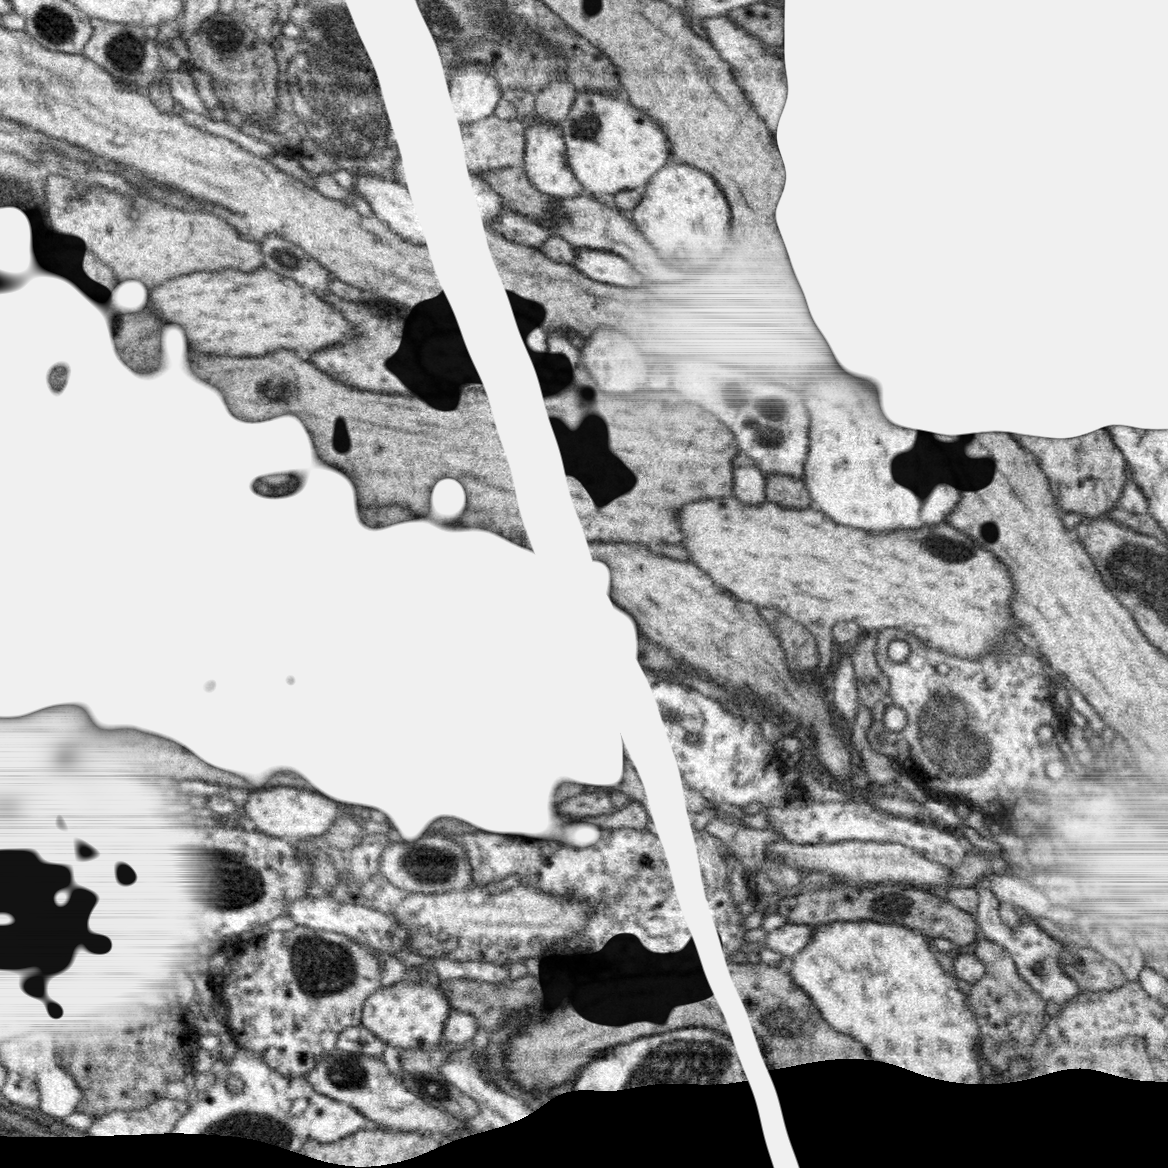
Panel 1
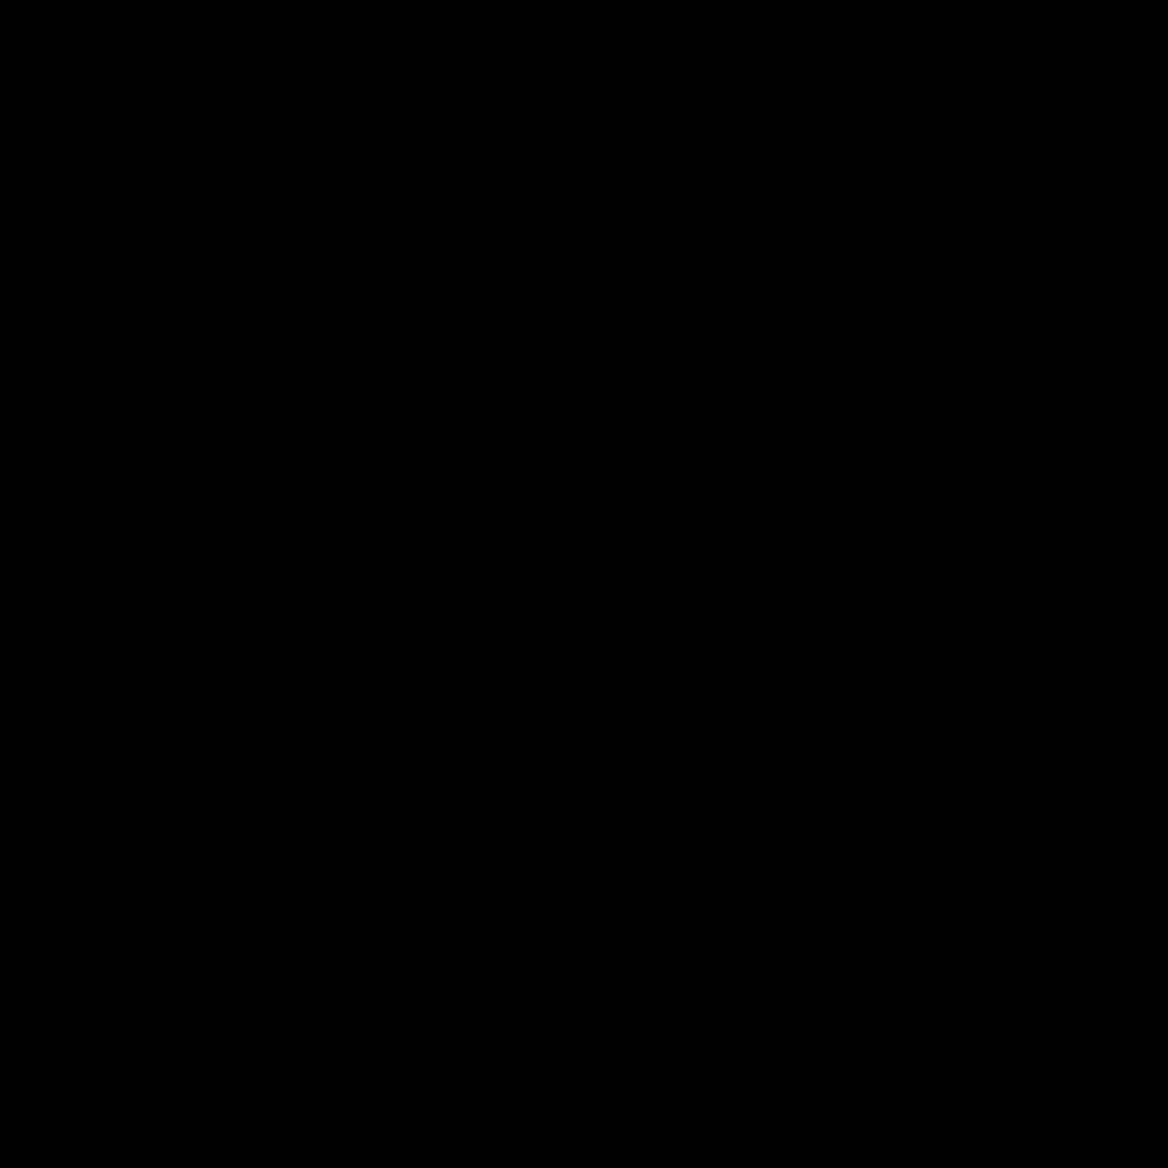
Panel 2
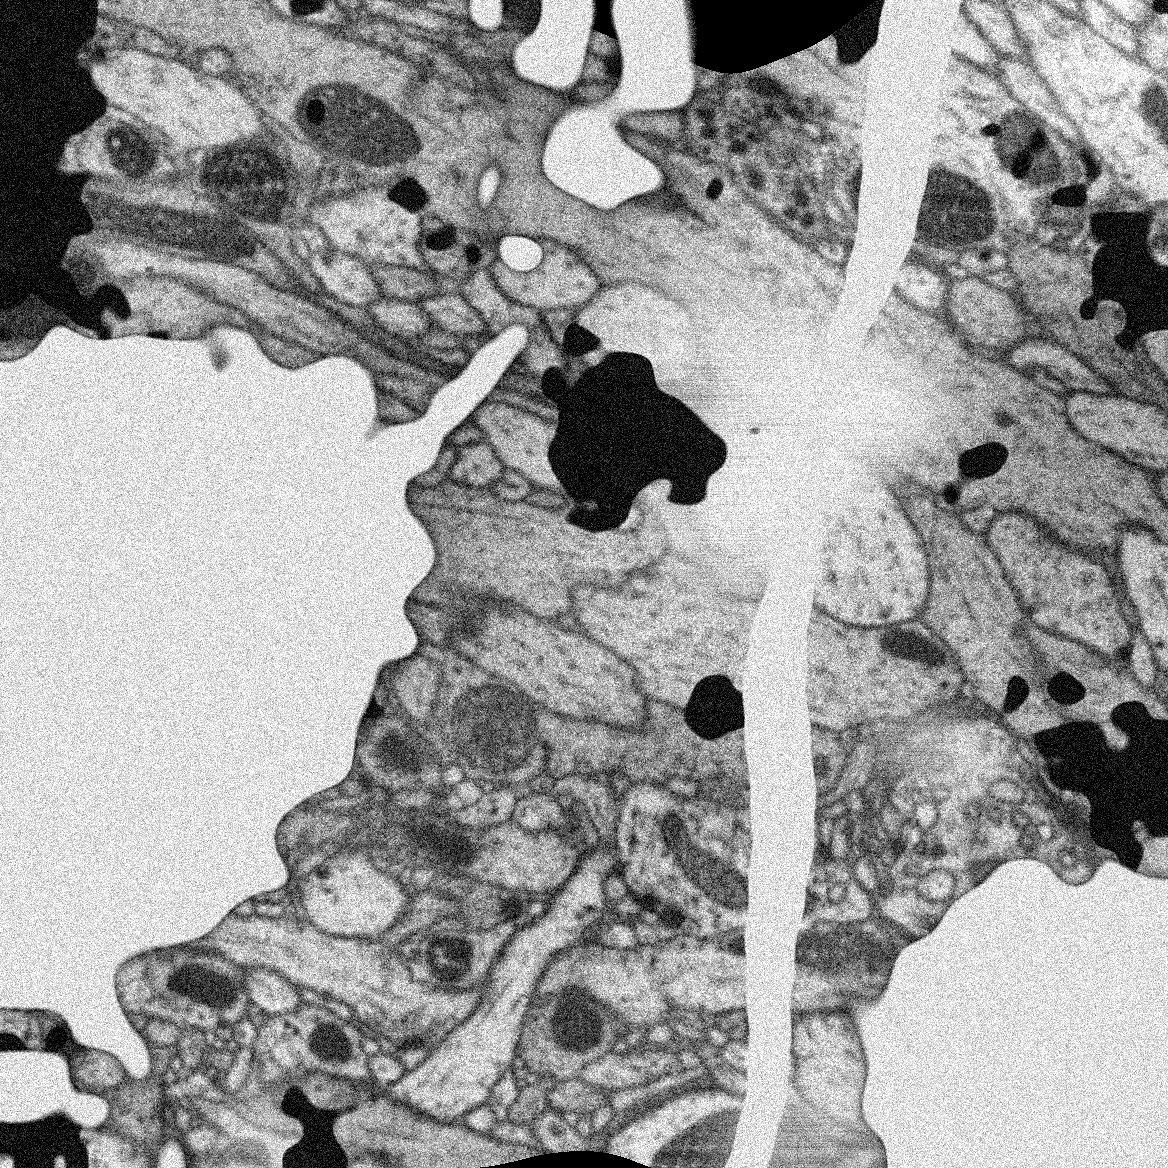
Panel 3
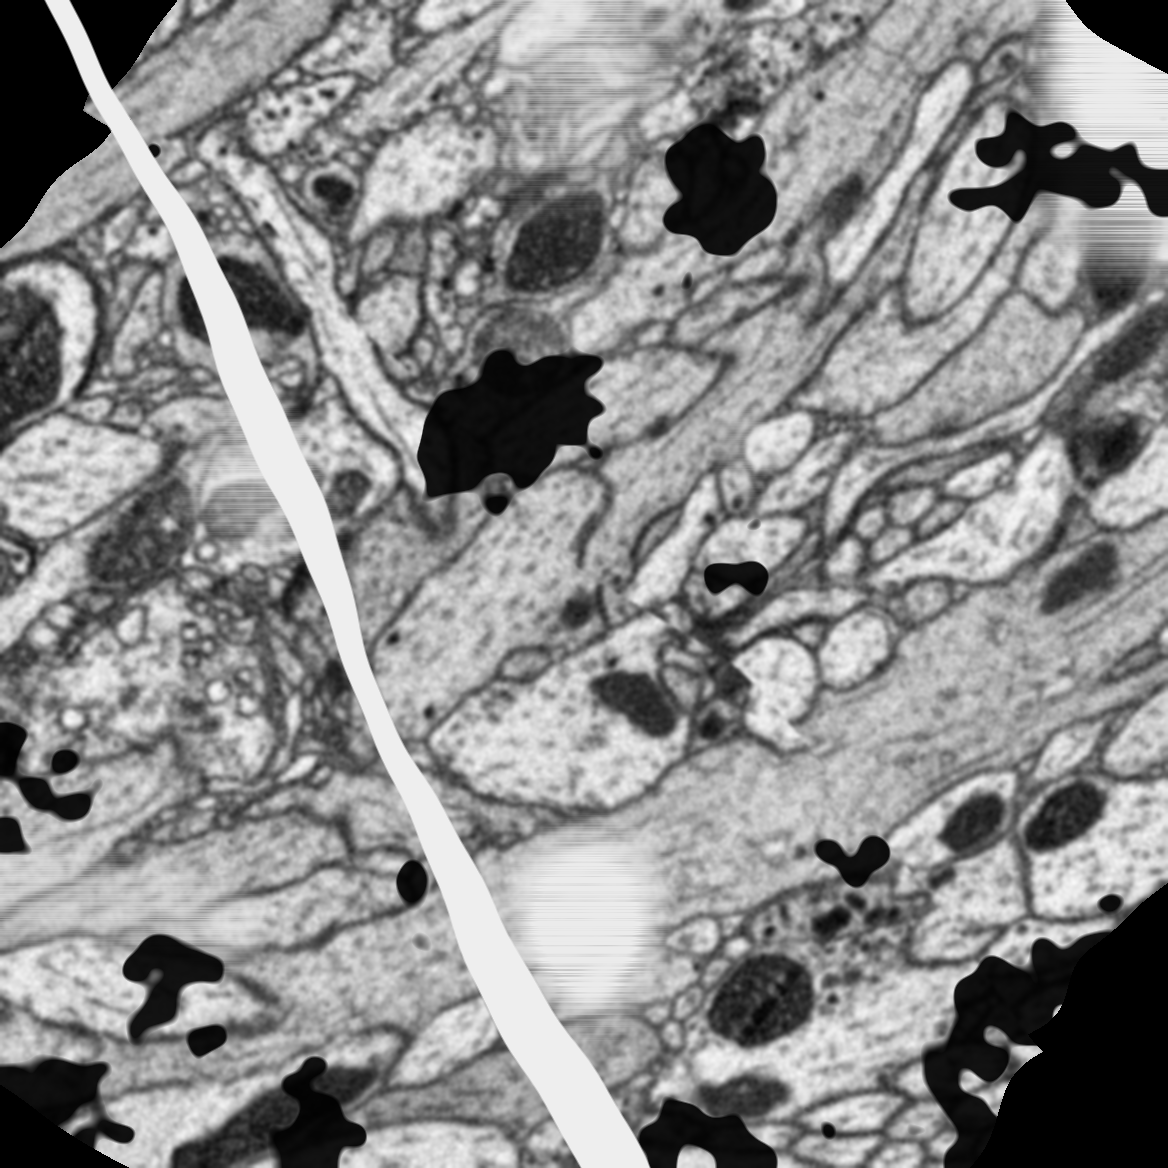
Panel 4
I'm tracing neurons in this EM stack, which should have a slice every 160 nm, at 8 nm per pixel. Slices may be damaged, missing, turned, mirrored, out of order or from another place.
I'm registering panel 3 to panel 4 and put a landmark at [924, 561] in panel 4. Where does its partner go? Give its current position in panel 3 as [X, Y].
[417, 268]

